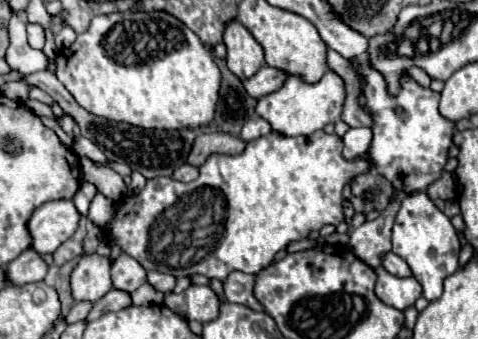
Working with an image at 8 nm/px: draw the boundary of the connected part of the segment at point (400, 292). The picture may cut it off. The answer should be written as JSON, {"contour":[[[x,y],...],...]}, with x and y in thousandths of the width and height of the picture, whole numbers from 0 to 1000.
{"contour":[[[801,785],[785,791],[785,808],[789,808],[789,838],[785,838],[789,879],[831,914],[864,903],[868,885],[881,873],[881,838],[864,814],[856,820],[822,814]]]}

